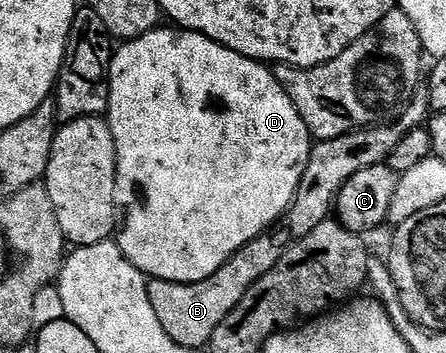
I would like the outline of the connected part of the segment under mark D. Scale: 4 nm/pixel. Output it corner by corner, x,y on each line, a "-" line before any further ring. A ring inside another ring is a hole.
161,26
155,28
150,34
142,34
142,38
137,40
123,41
113,51
112,65
108,71
108,85
110,98
106,119
116,143
116,178
123,183
125,180
132,188
140,188
141,194
144,195
141,200
136,200
129,206
125,216
123,213
122,223
118,228
118,243
122,254
126,254
129,262
139,272
143,272
145,277
187,284
202,282
210,278
210,274
218,271
239,248
246,246
246,242
258,238
284,219
284,215
292,206
292,199
298,190
298,182
302,182
306,162
310,162
310,150
314,137
308,131
306,122
302,122
302,114
298,114
298,106
290,102
290,94
286,94
284,85
269,65
246,58
197,32

